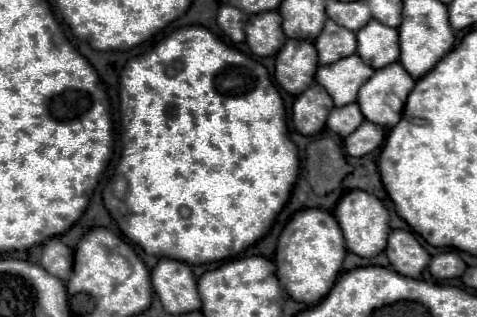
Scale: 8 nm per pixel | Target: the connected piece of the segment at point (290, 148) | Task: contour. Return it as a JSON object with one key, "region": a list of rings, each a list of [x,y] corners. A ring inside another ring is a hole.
{"region":[[[186,26],[175,30],[163,40],[155,44],[148,52],[130,60],[122,74],[120,74],[120,116],[122,116],[122,158],[118,162],[118,172],[128,180],[128,190],[122,198],[112,196],[106,192],[104,206],[110,210],[112,218],[118,222],[122,234],[128,240],[142,246],[144,252],[164,256],[164,258],[178,258],[186,264],[208,264],[216,260],[226,260],[238,256],[248,246],[252,246],[267,235],[278,214],[289,201],[296,180],[300,172],[298,148],[289,138],[285,122],[285,109],[282,98],[274,84],[268,78],[268,72],[262,64],[248,58],[246,54],[226,46],[218,40],[210,30],[204,26]],[[180,208],[190,208],[190,216],[182,218]]]}

